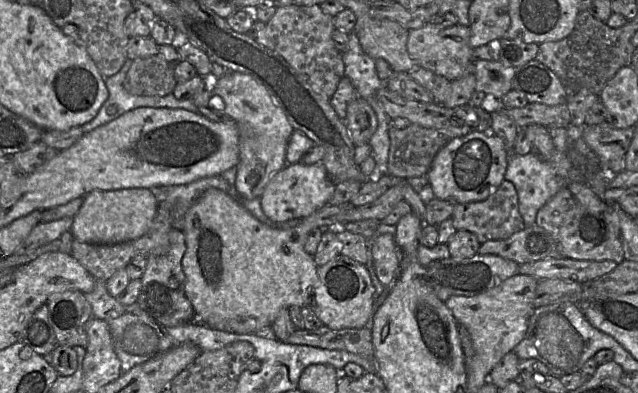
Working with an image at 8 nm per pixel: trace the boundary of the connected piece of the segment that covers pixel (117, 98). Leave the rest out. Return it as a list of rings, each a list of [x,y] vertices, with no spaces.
[[[127,59],[116,74],[105,78],[105,85],[109,93],[108,98],[97,115],[81,126],[84,133],[88,133],[116,119],[125,112],[139,107],[182,108],[194,113],[199,112],[191,99],[179,100],[172,93],[166,96],[137,96],[128,93],[123,87],[123,83],[132,62],[133,60]]]

